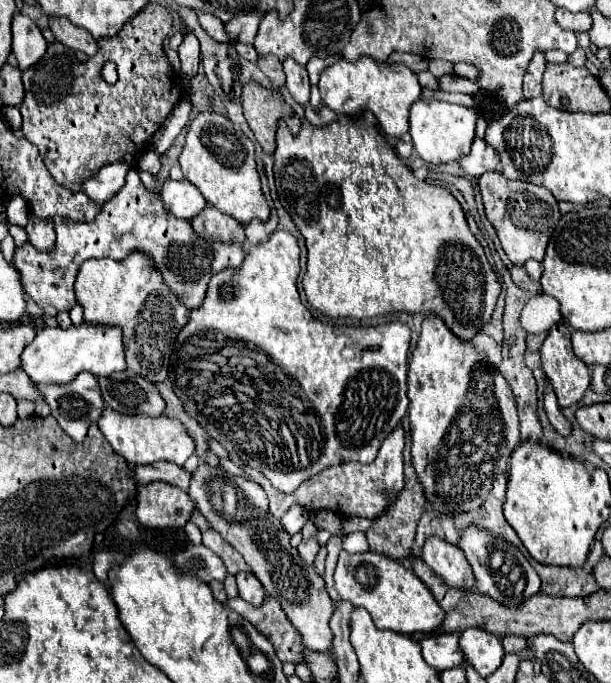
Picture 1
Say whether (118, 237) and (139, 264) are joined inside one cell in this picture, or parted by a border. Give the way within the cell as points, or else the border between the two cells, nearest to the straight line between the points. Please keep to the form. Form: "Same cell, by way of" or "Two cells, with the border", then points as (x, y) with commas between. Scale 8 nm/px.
Two cells, with the border (86, 260), (90, 258), (107, 258), (120, 261), (125, 260), (134, 252), (140, 251), (152, 261), (157, 273), (159, 273), (164, 284), (170, 290)

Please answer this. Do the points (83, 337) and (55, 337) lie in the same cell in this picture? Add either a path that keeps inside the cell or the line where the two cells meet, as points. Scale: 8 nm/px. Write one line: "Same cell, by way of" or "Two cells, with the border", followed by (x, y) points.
Same cell, by way of (69, 338)

